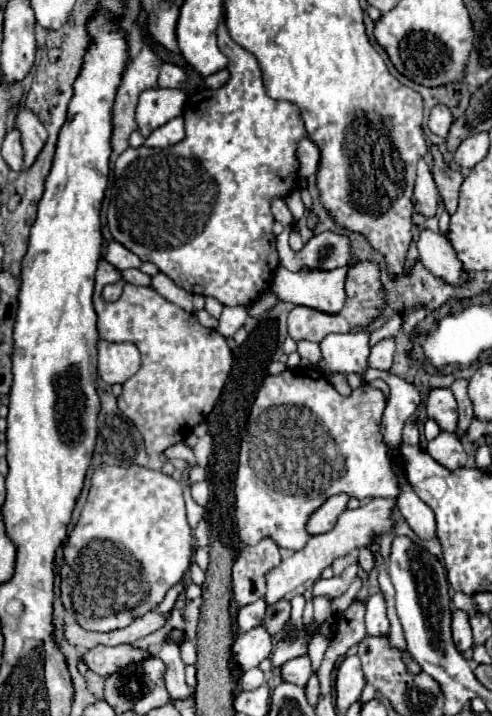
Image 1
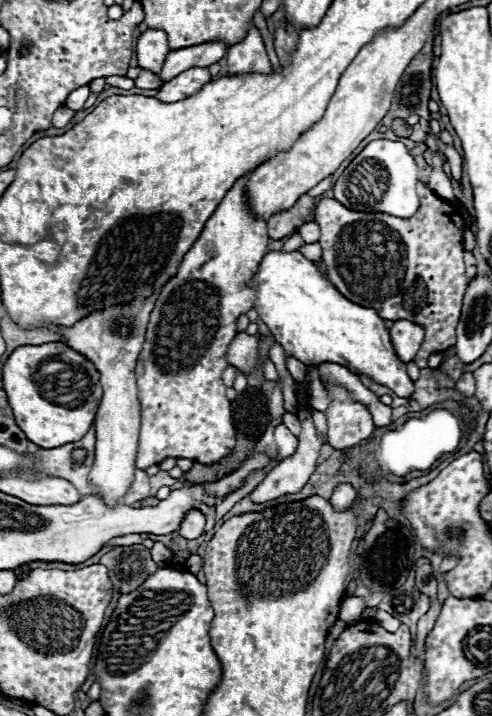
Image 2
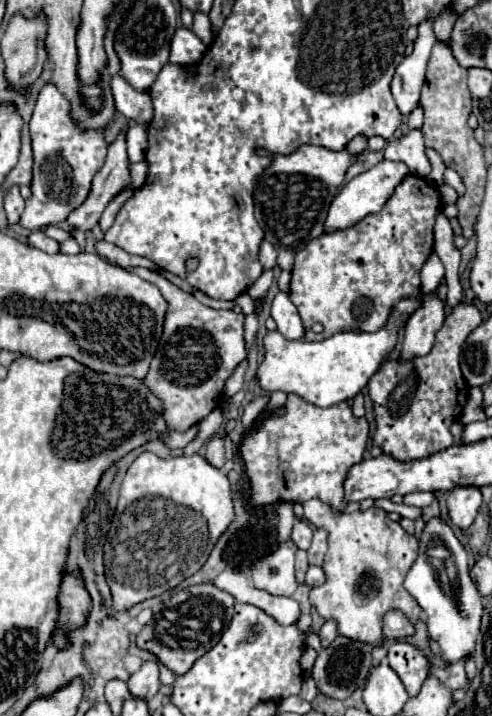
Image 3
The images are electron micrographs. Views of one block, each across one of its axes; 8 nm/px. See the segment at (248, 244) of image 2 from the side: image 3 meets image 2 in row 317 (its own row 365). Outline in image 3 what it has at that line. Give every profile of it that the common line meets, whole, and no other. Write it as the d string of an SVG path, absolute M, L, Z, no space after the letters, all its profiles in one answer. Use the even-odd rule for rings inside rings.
M128 268L140 278L156 284L162 292L162 296L168 300L168 314L164 322L164 334L160 338L160 346L154 354L154 360L150 364L150 372L144 378L144 384L164 402L164 418L170 430L184 432L190 426L198 424L204 416L208 416L220 402L222 390L226 380L234 374L238 364L246 360L246 342L244 342L244 314L236 314L234 310L214 310L204 304L200 304L192 294L180 290L172 282L168 282L162 274L146 270L146 268Z

